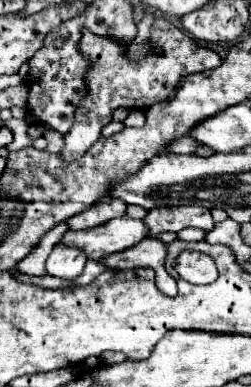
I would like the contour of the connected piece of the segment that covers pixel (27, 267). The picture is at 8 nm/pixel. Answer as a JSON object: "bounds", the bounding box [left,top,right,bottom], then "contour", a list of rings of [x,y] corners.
{"bounds":[16,224,66,276],"contour":[[[58,224],[58,228],[50,230],[50,234],[46,234],[40,242],[32,249],[32,251],[22,259],[16,266],[22,274],[30,276],[42,276],[46,274],[45,262],[52,248],[56,246],[56,242],[60,240],[62,232],[66,232],[66,224]]]}

